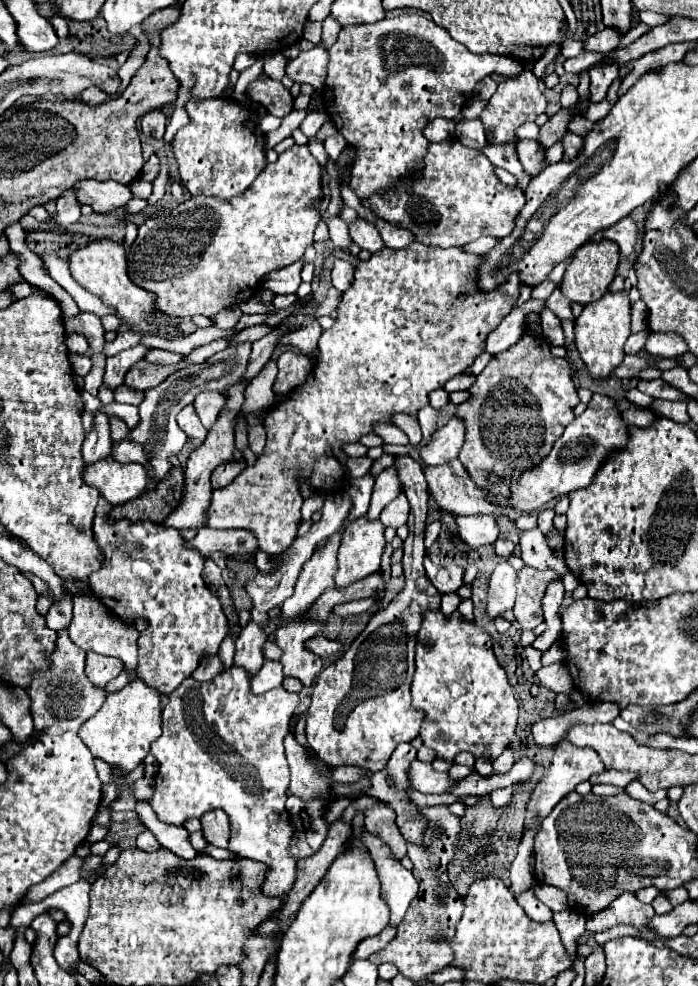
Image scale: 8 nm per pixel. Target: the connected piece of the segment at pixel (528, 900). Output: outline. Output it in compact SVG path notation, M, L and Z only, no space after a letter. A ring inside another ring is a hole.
M528 888L528 890L522 892L522 894L516 894L514 900L524 908L524 912L526 912L532 920L536 920L536 922L552 920L550 908L546 908L546 906L534 896L534 890L532 890L532 888Z

